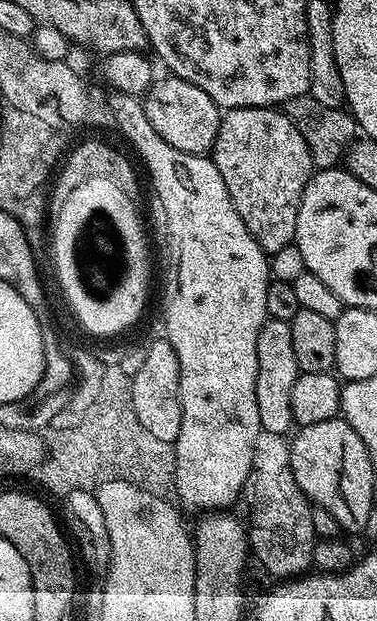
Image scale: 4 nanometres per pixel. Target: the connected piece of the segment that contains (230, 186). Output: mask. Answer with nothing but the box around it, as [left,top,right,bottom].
[212,107,315,253]

